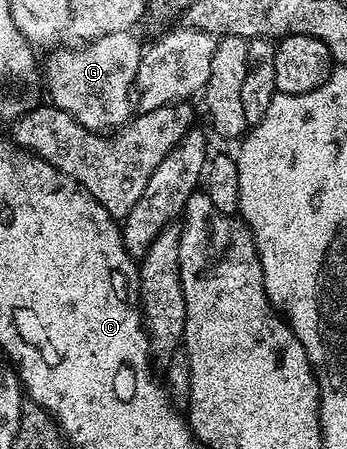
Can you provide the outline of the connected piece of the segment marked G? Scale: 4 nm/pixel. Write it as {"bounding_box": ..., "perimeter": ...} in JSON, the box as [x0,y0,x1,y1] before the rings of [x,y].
{"bounding_box":[44,31,144,134],"perimeter":[[[133,31],[113,32],[81,46],[55,47],[49,53],[51,56],[46,60],[46,72],[44,68],[44,92],[46,84],[46,92],[50,95],[49,103],[55,108],[64,110],[73,120],[80,122],[80,126],[93,132],[106,134],[111,130],[121,128],[132,116],[130,104],[132,108],[132,93],[135,91],[134,79],[144,51],[144,44],[141,44],[134,35]]]}

